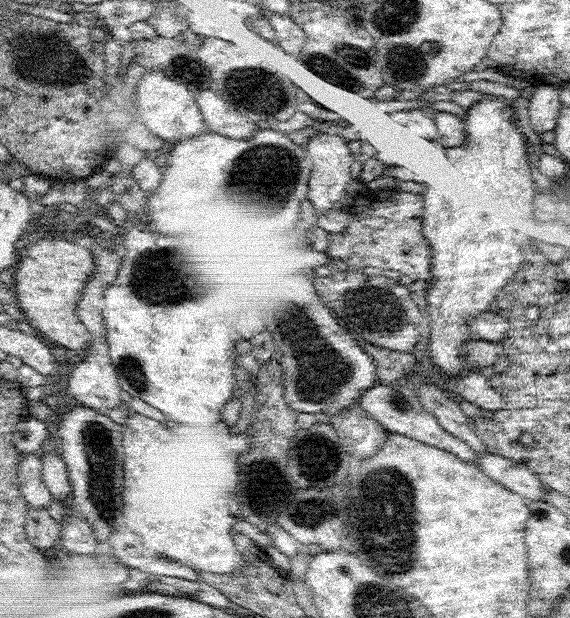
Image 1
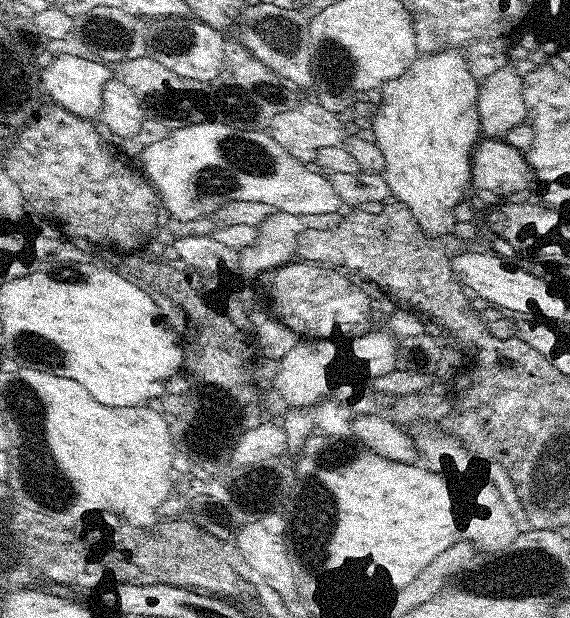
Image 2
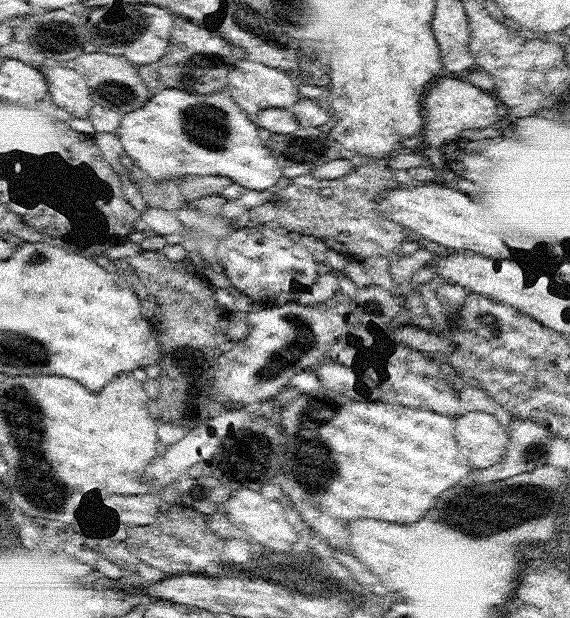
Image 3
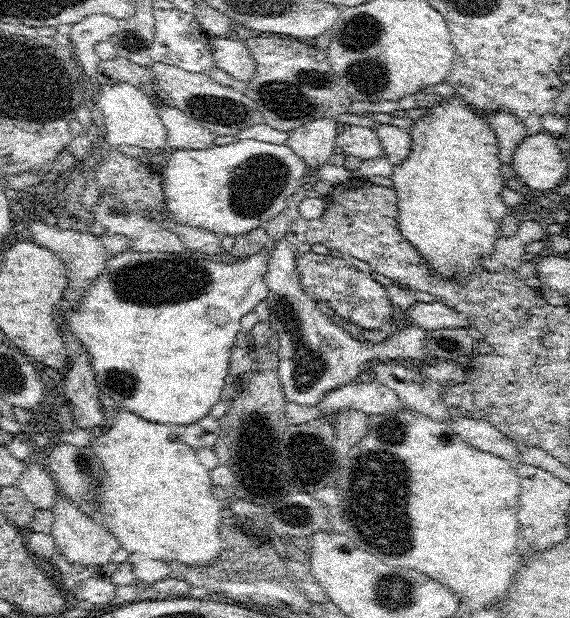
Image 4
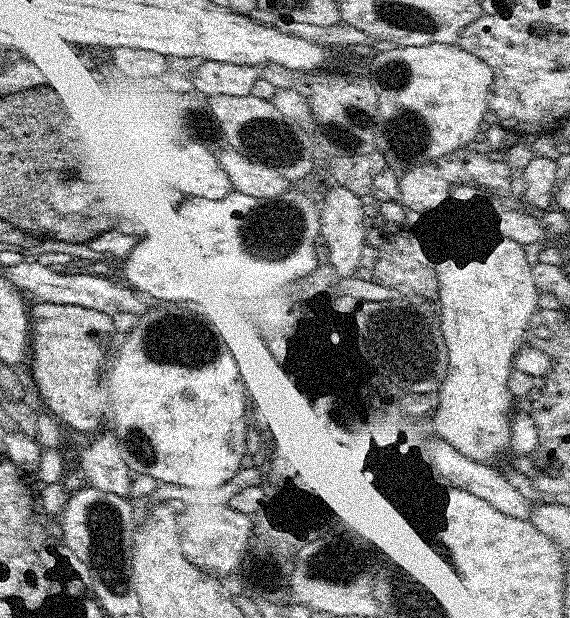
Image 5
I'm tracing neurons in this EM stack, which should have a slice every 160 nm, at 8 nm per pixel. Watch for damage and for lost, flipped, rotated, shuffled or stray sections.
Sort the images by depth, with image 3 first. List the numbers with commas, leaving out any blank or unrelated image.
3, 2, 4, 1, 5

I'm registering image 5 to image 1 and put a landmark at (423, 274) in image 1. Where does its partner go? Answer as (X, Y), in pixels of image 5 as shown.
(441, 304)

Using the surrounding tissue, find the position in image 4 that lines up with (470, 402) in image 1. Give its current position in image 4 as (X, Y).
(465, 388)

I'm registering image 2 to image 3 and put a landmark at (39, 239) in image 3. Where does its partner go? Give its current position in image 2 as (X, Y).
(61, 245)

